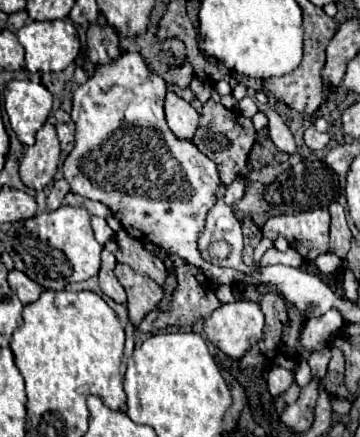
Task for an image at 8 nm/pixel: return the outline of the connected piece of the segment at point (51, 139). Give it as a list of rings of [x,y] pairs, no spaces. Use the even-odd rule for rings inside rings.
[[[46,122],[36,134],[36,144],[24,152],[24,158],[20,162],[20,178],[28,188],[44,190],[52,182],[58,162],[60,142],[56,128],[54,124]]]

